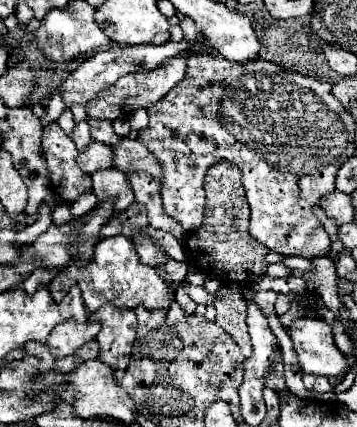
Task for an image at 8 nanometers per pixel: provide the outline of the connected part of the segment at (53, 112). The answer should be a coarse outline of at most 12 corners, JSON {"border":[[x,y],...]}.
{"border":[[51,97],[47,113],[41,117],[41,125],[57,121],[65,109],[61,97]]}

